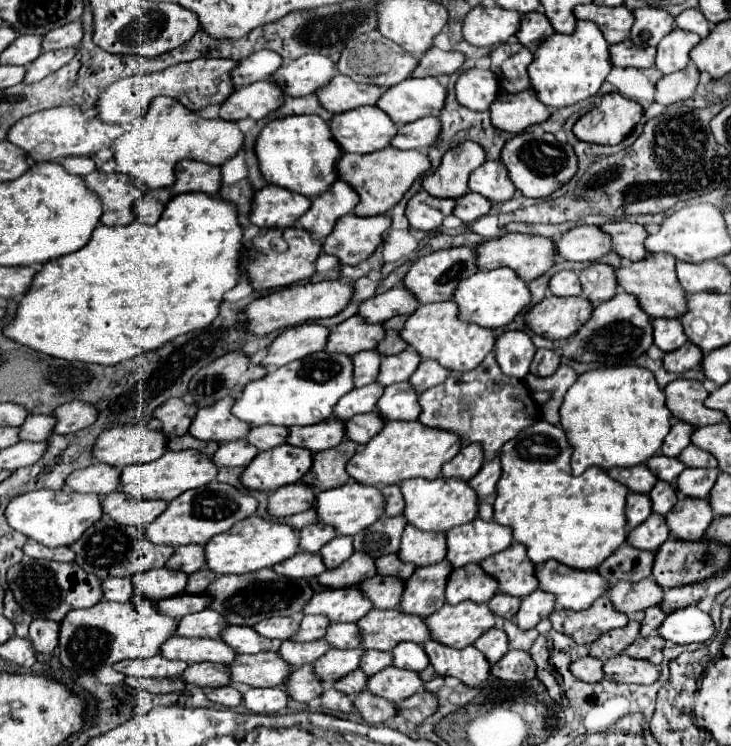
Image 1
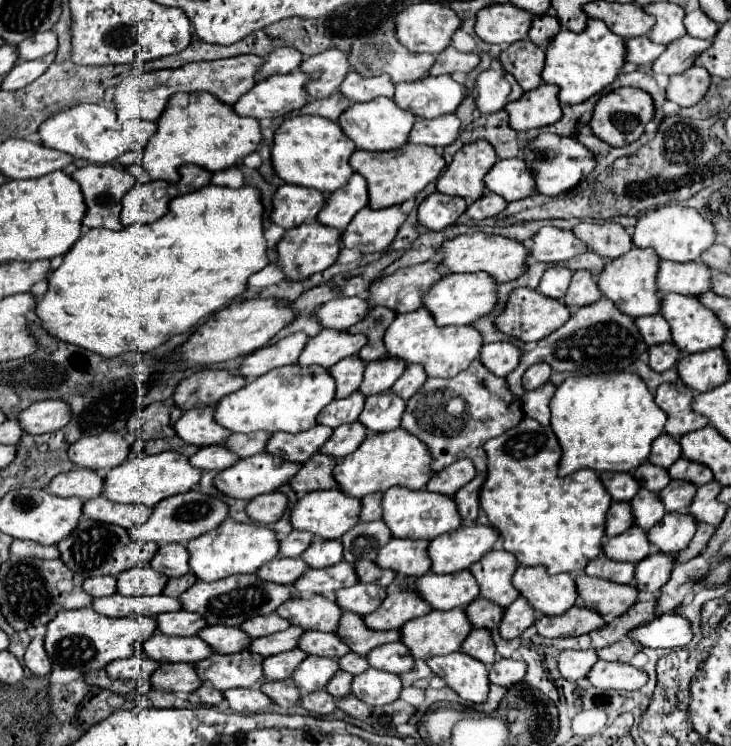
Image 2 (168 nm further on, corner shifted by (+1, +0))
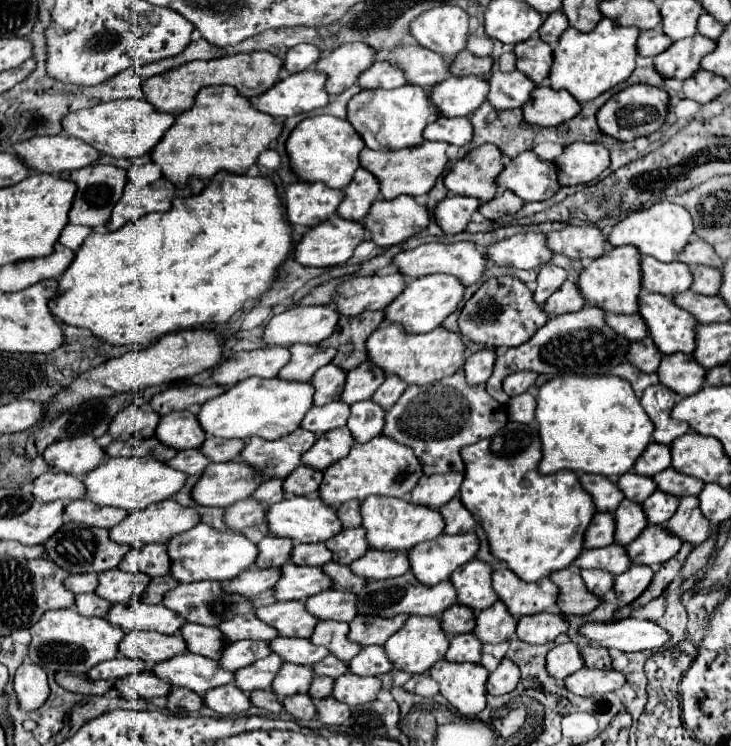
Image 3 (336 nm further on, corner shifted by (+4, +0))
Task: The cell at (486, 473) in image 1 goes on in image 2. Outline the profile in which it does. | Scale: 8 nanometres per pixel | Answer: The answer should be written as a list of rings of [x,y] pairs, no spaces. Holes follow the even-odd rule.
[[[476,475],[470,483],[466,483],[454,495],[454,501],[458,503],[458,511],[460,511],[462,519],[464,519],[464,523],[476,521],[476,517],[480,513],[480,489],[482,489],[482,481],[484,481],[484,475]]]

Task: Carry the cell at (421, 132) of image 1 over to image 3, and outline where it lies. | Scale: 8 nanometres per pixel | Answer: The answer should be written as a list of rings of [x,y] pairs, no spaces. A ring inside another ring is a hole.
[[[441,117],[435,123],[427,125],[423,131],[425,139],[429,141],[447,141],[451,145],[467,145],[473,139],[473,125],[467,117]]]

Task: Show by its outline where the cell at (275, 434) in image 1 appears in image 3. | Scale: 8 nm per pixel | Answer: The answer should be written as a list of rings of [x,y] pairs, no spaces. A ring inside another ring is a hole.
[[[207,437],[205,443],[199,447],[199,451],[209,457],[211,461],[233,461],[237,459],[241,447],[243,447],[243,439],[215,439],[215,437]]]

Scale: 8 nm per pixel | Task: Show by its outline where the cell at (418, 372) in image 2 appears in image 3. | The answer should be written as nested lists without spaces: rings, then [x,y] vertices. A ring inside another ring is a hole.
[[[387,375],[387,379],[381,383],[381,387],[371,395],[371,401],[387,411],[395,405],[395,401],[401,397],[405,387],[407,385],[403,383],[403,379],[393,379],[393,375]]]

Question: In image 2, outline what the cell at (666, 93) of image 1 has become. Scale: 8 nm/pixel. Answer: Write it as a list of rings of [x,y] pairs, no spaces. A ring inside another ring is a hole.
[[[690,67],[680,75],[672,75],[666,87],[666,99],[678,103],[680,107],[696,105],[710,85],[710,73],[702,67]]]

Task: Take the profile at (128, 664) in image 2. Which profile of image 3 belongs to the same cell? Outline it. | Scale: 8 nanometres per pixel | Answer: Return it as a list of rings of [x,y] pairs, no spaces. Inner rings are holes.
[[[115,657],[111,661],[103,661],[87,671],[89,679],[105,679],[105,681],[115,681],[119,677],[127,677],[133,673],[139,673],[145,669],[143,661],[137,659],[127,659],[127,657]]]

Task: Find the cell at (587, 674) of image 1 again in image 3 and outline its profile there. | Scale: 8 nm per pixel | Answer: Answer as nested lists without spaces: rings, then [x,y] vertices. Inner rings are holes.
[[[565,643],[565,645],[557,645],[547,653],[547,673],[557,679],[563,681],[565,677],[569,677],[571,673],[579,671],[583,667],[583,659],[579,659],[579,649],[575,643]]]

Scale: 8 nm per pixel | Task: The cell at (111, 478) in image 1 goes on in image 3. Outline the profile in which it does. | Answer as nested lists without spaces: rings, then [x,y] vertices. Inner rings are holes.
[[[47,471],[33,481],[33,497],[37,501],[75,501],[83,497],[83,481],[63,471]]]

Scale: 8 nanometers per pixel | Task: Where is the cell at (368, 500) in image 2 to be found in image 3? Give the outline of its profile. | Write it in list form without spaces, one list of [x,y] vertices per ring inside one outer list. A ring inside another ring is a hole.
[[[343,503],[343,505],[339,505],[337,515],[339,515],[339,521],[341,521],[341,525],[345,529],[351,529],[351,527],[359,527],[361,525],[359,503]]]

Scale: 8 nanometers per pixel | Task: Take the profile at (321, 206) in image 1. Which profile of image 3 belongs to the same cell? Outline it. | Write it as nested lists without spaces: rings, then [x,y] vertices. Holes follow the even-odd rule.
[[[359,167],[355,171],[353,181],[345,187],[345,195],[347,199],[343,199],[343,203],[339,205],[339,215],[351,221],[361,221],[365,219],[365,215],[369,213],[371,205],[381,199],[381,191],[379,191],[379,181],[375,179],[373,173],[369,173],[367,169]]]

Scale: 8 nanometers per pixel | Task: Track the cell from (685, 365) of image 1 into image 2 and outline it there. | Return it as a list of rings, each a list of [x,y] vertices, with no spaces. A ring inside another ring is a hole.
[[[662,343],[658,347],[650,347],[650,367],[658,373],[664,373],[668,369],[674,369],[680,361],[680,353],[672,343]]]

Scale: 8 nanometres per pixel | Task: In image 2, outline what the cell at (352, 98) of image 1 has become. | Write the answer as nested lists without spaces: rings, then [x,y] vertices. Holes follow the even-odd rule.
[[[350,71],[344,77],[338,91],[354,103],[366,103],[376,97],[392,97],[394,83],[390,83],[390,79],[386,79],[386,75],[380,75],[374,79],[362,79],[362,77],[358,77],[358,73]]]

